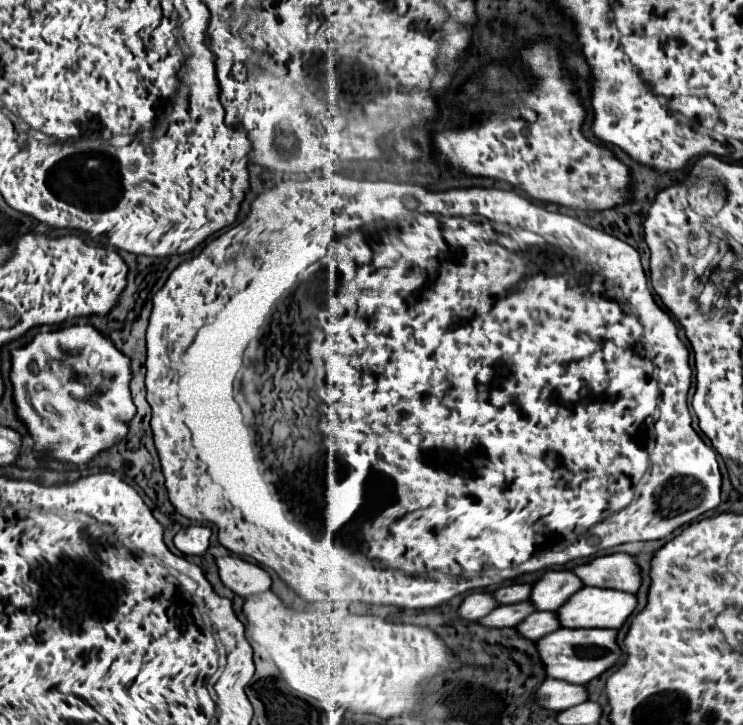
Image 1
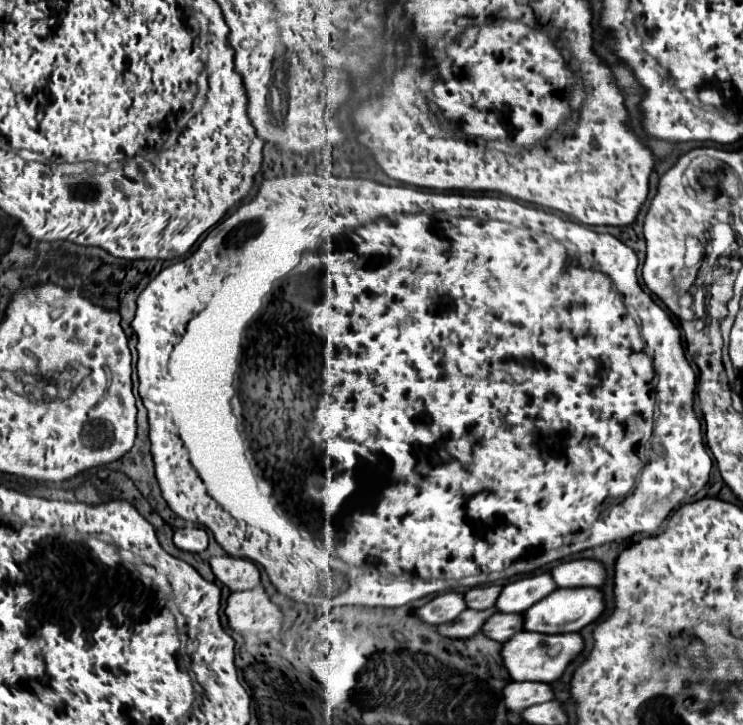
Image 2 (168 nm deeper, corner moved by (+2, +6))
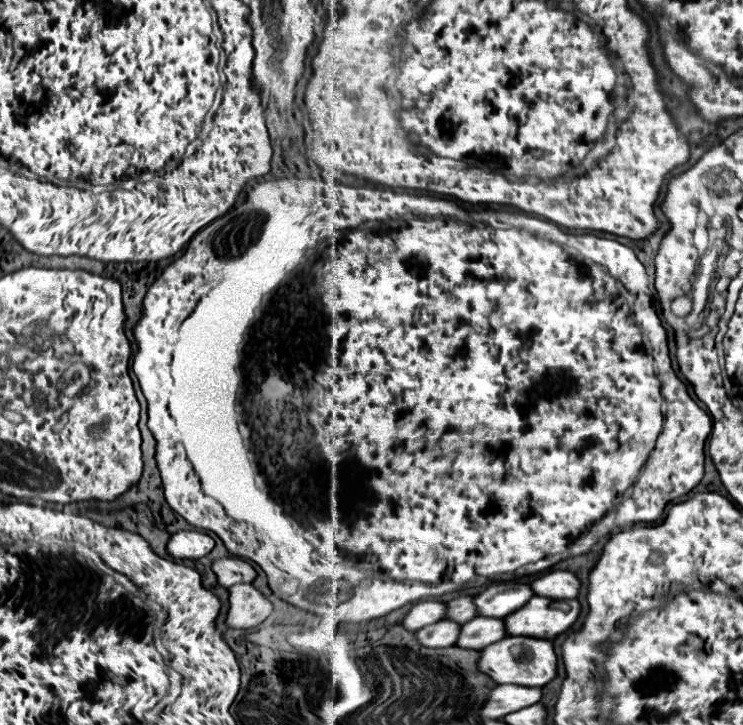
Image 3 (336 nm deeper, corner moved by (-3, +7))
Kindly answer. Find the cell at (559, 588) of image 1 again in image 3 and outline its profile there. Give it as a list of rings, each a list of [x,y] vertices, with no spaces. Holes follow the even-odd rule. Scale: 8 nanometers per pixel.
[[[492,583],[486,591],[476,595],[476,605],[480,615],[486,617],[508,617],[510,613],[524,607],[534,597],[528,583]]]

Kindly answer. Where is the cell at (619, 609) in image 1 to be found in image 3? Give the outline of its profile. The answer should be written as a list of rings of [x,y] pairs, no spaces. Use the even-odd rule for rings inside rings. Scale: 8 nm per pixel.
[[[532,597],[522,609],[508,615],[504,623],[508,635],[554,639],[574,625],[578,619],[578,609],[578,599],[552,601],[548,597]]]

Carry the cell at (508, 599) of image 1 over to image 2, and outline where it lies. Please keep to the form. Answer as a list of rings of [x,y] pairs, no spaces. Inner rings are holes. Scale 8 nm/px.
[[[487,586],[487,588],[471,588],[465,592],[465,604],[471,610],[489,610],[495,606],[495,598],[499,596],[501,586]]]

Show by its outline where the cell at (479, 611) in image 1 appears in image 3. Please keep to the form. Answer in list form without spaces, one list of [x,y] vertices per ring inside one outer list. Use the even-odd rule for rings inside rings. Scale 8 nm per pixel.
[[[420,601],[406,615],[404,627],[410,631],[418,631],[426,625],[432,625],[432,623],[446,619],[444,613],[446,613],[446,603],[442,603],[442,601]]]

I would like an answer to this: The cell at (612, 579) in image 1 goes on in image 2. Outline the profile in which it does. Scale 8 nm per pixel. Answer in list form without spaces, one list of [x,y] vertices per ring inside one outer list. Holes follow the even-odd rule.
[[[573,560],[555,566],[551,570],[551,576],[557,588],[597,588],[605,580],[605,570],[597,560]]]

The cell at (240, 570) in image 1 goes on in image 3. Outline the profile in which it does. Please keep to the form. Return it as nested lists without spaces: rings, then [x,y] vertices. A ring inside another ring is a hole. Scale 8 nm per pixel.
[[[224,557],[224,559],[216,559],[212,563],[212,571],[218,577],[218,583],[222,587],[232,587],[236,583],[252,583],[256,579],[256,571],[254,567],[238,557]]]

